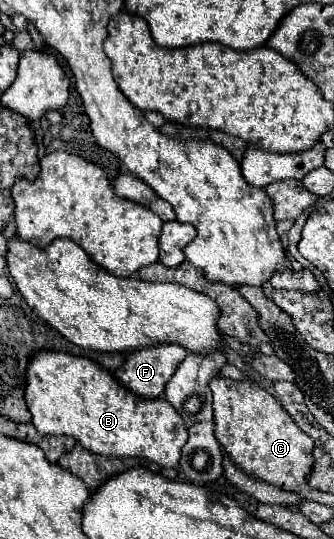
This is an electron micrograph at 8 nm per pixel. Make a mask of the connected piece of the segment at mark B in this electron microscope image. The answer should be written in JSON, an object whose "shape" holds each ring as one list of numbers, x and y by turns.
{"shape":[[43,350,31,356,25,402,41,434,73,436,85,450,109,458,145,458,163,468,177,468,187,428,165,398,139,398,95,362,65,352]]}

